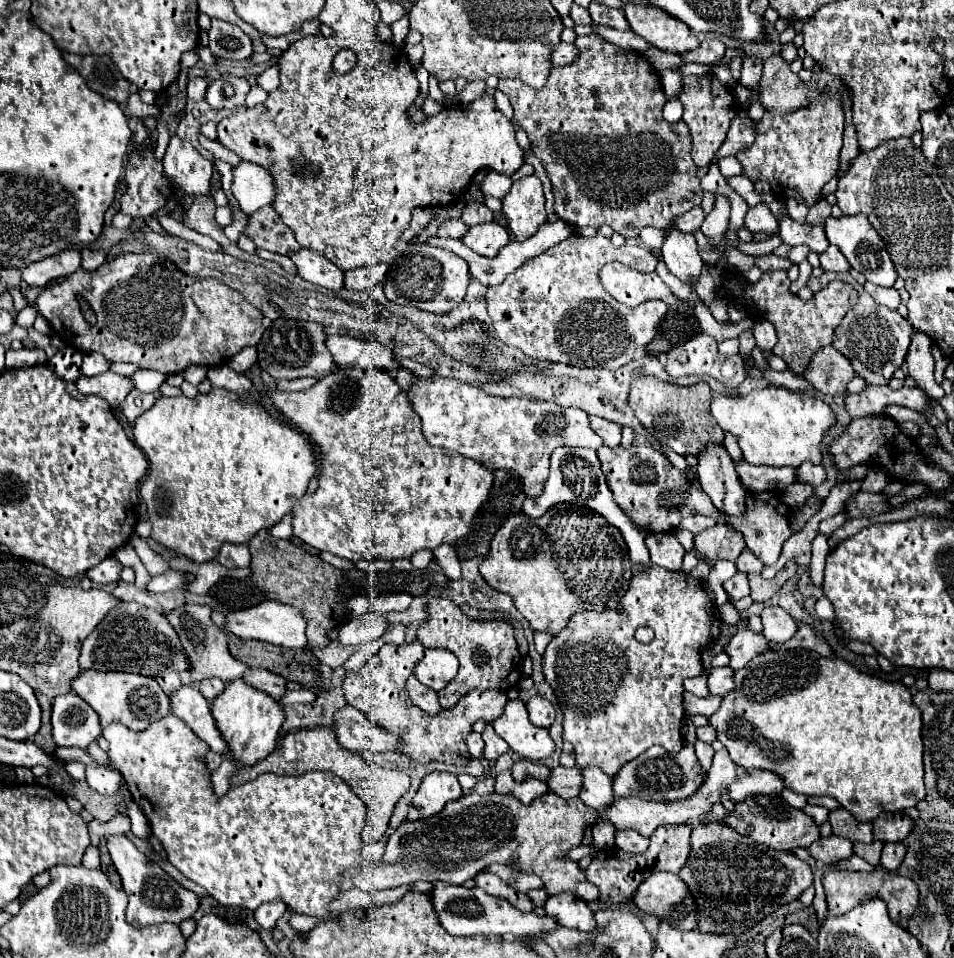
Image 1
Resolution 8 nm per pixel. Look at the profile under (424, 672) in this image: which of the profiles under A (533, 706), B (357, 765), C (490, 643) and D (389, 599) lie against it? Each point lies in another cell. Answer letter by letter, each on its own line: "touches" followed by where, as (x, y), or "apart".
A: apart
B: apart
C: touches (454, 656)
D: apart

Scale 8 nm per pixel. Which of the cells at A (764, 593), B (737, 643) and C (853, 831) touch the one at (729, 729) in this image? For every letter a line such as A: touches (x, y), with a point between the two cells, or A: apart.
A: apart
B: touches (750, 660)
C: touches (853, 816)

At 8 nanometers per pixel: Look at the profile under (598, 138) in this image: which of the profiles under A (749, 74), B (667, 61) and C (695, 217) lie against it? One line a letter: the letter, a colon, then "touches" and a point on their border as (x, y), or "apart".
A: apart
B: touches (650, 63)
C: touches (682, 214)

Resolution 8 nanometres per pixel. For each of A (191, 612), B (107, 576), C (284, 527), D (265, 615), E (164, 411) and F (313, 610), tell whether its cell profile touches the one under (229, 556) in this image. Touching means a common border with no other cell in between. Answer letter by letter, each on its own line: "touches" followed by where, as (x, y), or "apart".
A: apart
B: apart
C: apart
D: apart
E: touches (229, 542)
F: touches (250, 554)

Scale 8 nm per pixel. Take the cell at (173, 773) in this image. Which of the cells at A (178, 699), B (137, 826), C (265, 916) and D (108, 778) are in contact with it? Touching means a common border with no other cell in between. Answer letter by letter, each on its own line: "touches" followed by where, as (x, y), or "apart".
A: touches (191, 730)
B: touches (143, 812)
C: touches (273, 900)
D: touches (119, 773)

